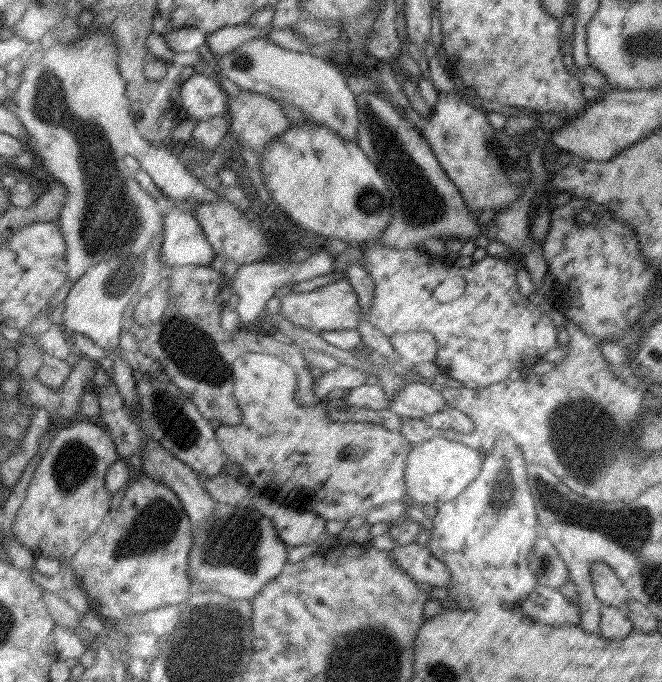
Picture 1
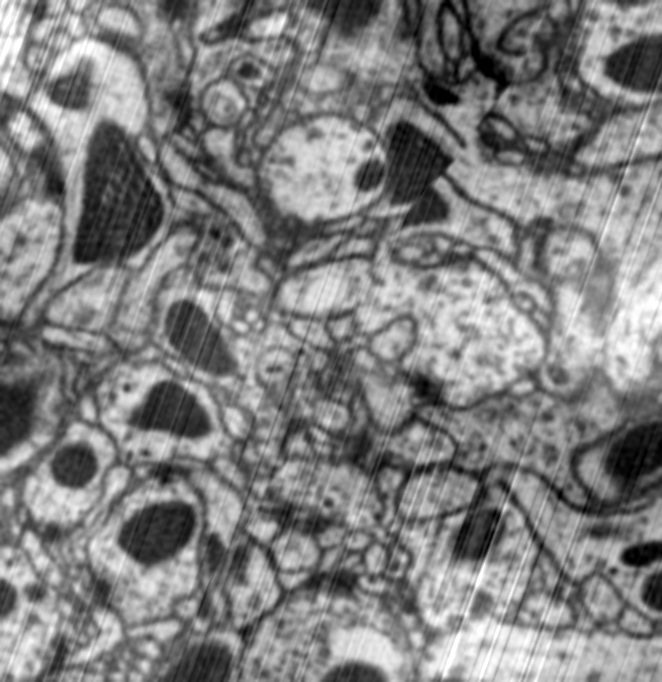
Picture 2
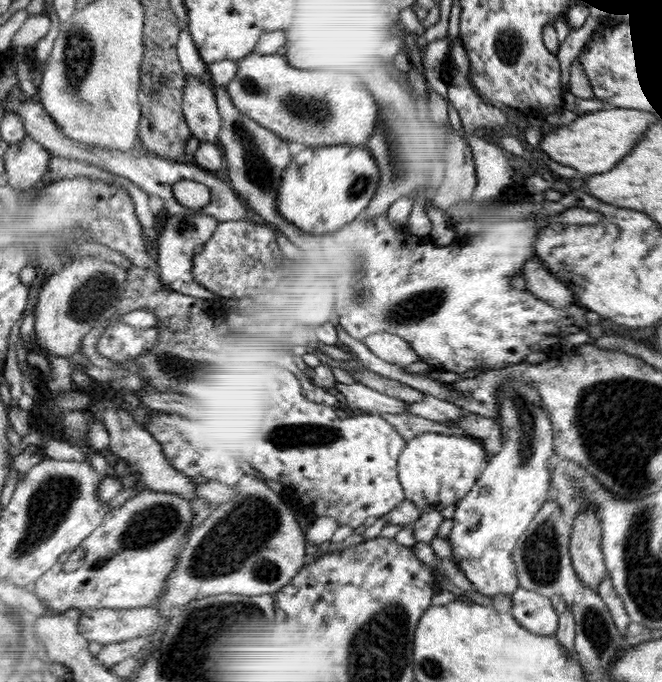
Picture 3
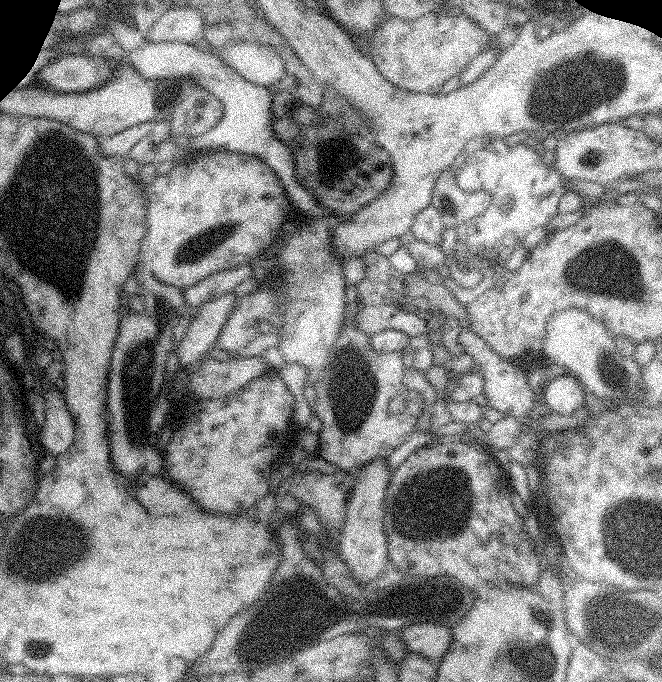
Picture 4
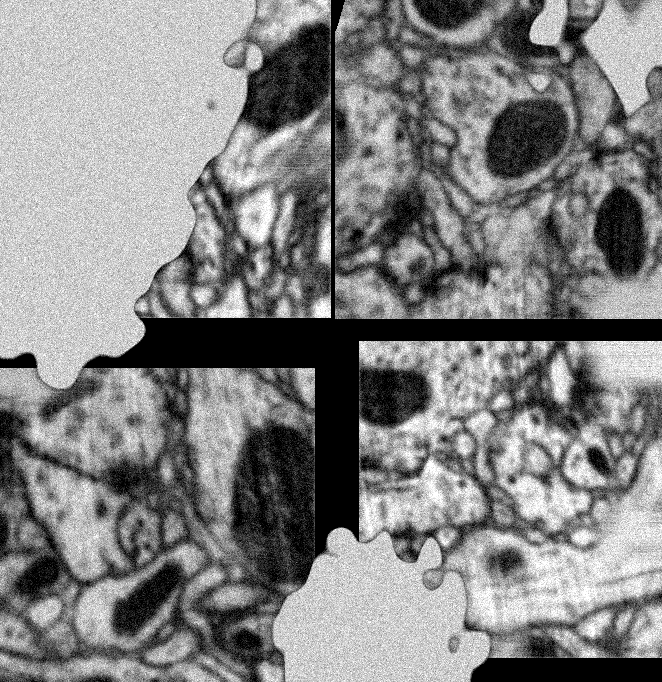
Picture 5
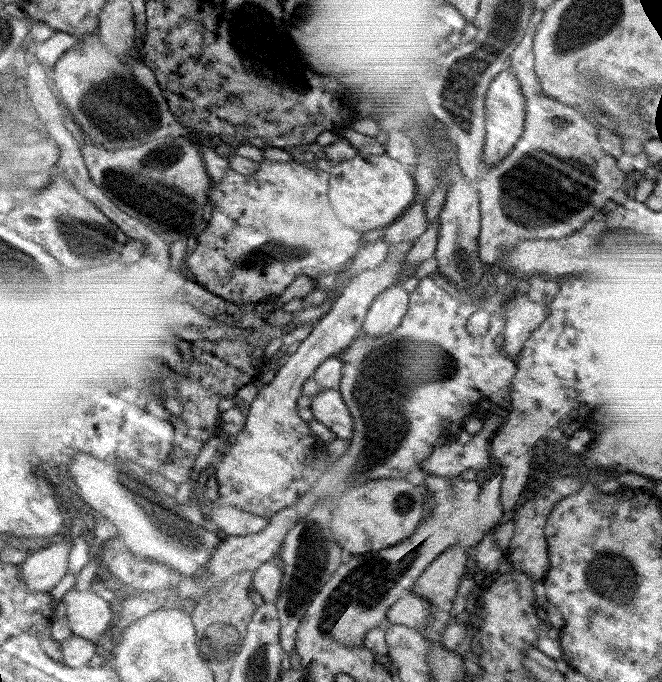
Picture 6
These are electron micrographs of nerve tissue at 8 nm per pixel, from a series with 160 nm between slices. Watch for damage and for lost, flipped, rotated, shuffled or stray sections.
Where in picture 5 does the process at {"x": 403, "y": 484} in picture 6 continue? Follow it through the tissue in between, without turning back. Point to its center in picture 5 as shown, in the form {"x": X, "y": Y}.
{"x": 87, "y": 406}

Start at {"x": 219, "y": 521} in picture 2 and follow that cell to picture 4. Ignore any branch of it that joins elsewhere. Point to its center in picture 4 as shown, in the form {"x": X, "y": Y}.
{"x": 573, "y": 338}

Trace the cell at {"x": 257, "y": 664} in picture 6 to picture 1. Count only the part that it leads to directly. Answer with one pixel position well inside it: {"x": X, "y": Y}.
{"x": 202, "y": 99}

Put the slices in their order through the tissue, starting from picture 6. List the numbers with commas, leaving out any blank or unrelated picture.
6, 3, 1, 2, 4, 5

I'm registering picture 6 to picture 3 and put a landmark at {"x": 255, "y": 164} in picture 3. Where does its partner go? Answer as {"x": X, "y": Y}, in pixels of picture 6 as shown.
{"x": 304, "y": 564}

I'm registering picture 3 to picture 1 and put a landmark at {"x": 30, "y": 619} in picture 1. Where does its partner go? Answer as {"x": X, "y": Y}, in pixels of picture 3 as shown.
{"x": 0, "y": 625}

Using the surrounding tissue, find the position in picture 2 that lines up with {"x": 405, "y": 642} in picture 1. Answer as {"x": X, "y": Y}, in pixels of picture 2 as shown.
{"x": 394, "y": 664}

